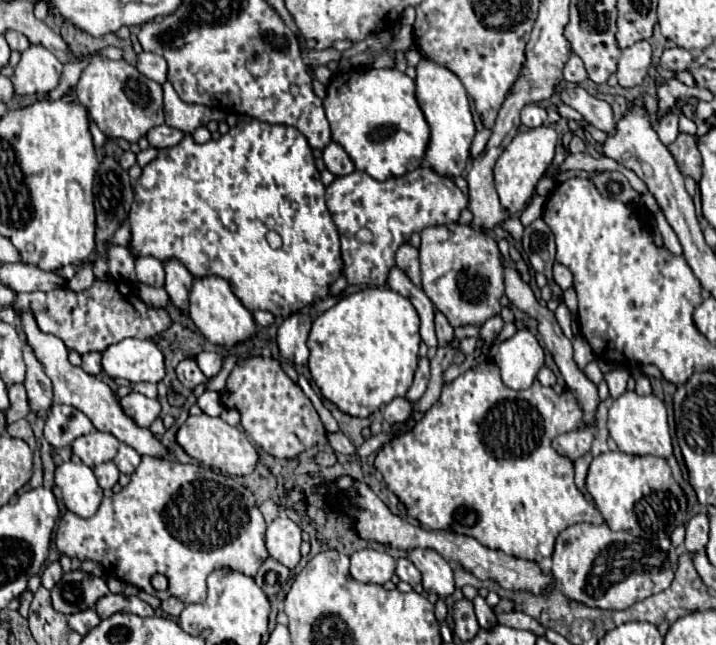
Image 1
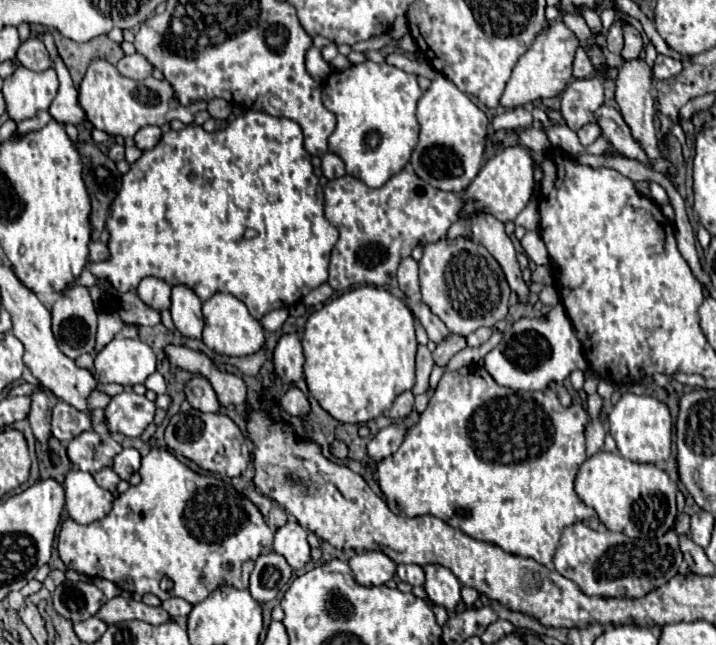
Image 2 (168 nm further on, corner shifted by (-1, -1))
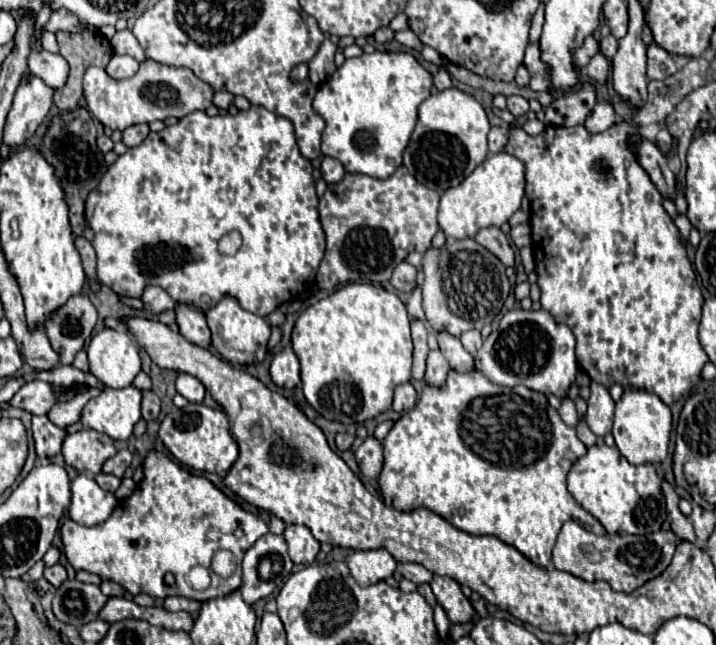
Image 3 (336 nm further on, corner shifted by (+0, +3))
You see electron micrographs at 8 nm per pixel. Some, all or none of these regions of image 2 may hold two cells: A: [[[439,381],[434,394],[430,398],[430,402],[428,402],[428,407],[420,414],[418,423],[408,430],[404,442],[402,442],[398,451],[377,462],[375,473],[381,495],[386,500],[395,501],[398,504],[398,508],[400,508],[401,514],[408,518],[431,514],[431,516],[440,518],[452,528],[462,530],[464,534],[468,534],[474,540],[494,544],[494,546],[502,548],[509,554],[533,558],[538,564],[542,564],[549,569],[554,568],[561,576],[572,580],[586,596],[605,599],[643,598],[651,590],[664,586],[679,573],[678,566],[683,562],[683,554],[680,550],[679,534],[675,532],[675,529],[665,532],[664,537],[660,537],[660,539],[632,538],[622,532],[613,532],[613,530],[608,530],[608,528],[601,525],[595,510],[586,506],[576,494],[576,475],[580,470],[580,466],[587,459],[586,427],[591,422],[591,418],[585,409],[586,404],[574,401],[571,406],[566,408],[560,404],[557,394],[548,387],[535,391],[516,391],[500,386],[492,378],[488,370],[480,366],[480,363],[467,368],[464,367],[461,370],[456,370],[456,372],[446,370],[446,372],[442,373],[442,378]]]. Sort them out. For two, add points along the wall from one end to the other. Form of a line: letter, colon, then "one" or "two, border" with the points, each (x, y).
A: two, border (602, 526), (594, 529), (582, 521), (568, 525), (555, 547), (551, 559), (554, 567)

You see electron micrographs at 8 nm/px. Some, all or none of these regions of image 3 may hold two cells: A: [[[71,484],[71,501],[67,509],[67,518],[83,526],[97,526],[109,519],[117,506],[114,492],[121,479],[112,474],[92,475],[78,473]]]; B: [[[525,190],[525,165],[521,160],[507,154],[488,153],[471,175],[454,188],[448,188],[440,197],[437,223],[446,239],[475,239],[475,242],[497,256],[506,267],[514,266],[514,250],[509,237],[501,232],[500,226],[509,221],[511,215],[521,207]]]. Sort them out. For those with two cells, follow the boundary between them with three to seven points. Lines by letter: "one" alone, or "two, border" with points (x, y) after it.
A: two, border (93, 476), (94, 481), (99, 486), (112, 493)
B: two, border (499, 227), (497, 225), (483, 227), (475, 234), (474, 238)

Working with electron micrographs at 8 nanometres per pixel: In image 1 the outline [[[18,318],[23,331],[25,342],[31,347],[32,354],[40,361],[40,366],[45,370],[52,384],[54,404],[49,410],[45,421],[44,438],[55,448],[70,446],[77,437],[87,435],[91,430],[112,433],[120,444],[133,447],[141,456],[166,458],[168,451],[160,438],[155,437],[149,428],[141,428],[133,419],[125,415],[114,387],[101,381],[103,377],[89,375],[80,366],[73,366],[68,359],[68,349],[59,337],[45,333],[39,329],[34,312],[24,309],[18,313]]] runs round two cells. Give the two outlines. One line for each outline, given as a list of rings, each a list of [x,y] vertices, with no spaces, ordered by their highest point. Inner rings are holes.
[[[24,309],[18,313],[18,318],[23,331],[25,331],[25,342],[31,347],[32,354],[40,361],[40,366],[43,367],[45,374],[51,381],[54,402],[79,409],[79,411],[89,417],[96,430],[112,433],[120,444],[133,447],[141,456],[149,455],[159,458],[166,458],[168,456],[168,451],[160,438],[155,437],[149,431],[149,428],[139,427],[133,419],[125,415],[123,409],[119,406],[113,386],[109,387],[107,383],[103,383],[101,381],[103,377],[89,375],[80,366],[73,366],[70,363],[65,343],[59,337],[41,331],[36,323],[34,312]]]
[[[57,402],[52,404],[44,426],[44,438],[54,449],[70,446],[77,437],[95,429],[85,413]]]

